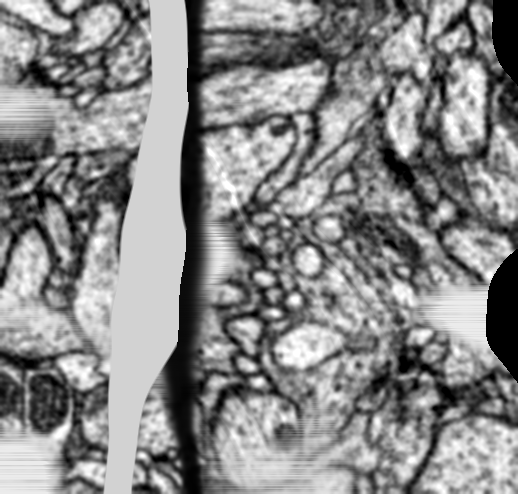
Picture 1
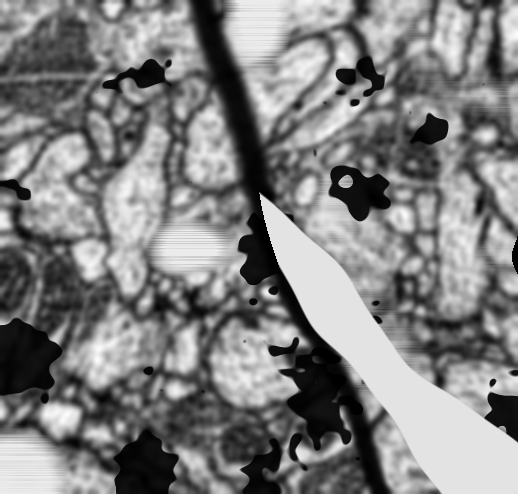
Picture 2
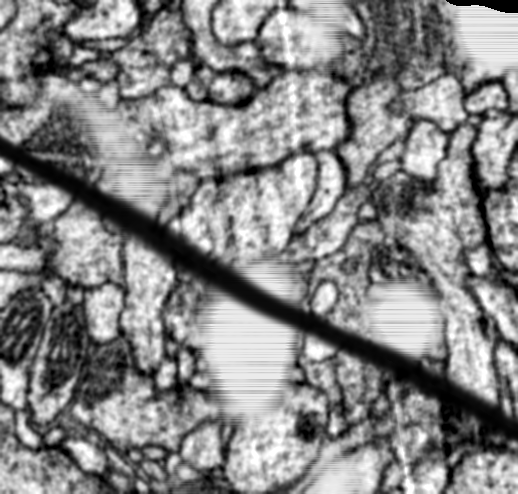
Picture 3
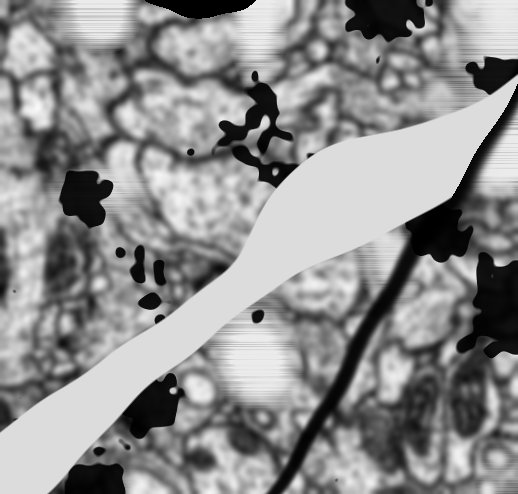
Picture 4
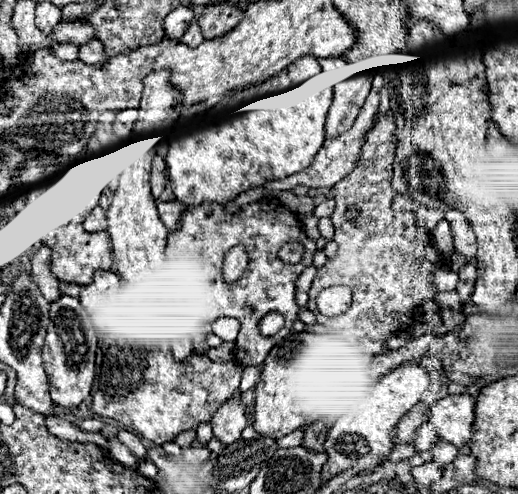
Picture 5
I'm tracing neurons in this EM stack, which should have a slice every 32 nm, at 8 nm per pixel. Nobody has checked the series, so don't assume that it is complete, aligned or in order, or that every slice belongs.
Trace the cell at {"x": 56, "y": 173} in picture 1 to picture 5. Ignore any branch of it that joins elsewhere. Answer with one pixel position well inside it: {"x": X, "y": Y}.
{"x": 105, "y": 128}

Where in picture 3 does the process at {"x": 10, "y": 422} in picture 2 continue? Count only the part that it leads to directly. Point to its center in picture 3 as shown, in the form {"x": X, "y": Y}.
{"x": 53, "y": 438}

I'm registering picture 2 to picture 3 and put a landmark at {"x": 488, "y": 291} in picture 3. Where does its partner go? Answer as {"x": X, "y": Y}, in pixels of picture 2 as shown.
{"x": 496, "y": 165}

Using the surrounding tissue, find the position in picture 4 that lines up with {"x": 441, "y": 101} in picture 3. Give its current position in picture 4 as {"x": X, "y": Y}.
{"x": 31, "y": 53}

